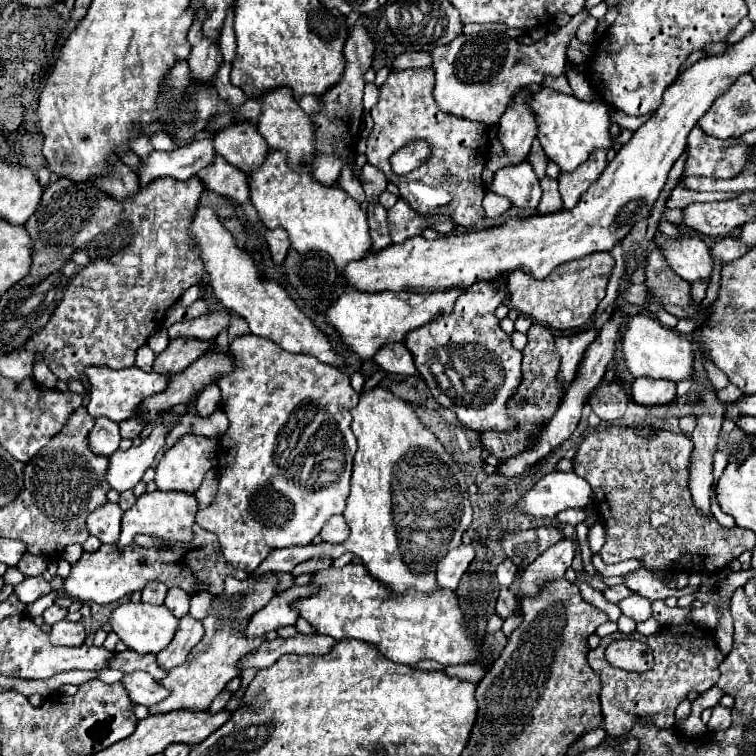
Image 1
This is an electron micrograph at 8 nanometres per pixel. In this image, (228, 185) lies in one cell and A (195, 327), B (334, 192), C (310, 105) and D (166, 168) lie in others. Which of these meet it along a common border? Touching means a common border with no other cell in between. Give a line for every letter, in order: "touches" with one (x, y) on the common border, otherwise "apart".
A: apart
B: touches (248, 186)
C: apart
D: touches (206, 165)

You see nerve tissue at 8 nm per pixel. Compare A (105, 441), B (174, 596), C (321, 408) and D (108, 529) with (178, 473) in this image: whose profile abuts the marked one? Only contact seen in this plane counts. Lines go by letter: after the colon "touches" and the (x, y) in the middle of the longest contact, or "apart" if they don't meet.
A: apart
B: apart
C: touches (216, 449)
D: apart

